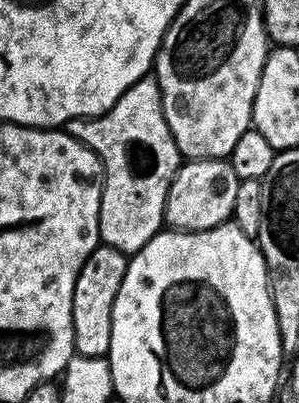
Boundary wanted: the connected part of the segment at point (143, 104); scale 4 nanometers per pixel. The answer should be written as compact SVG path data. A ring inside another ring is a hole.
M150 74L135 82L102 116L70 120L67 131L76 140L82 140L101 160L100 243L126 254L143 250L154 234L162 231L167 194L183 163L163 114L156 75Z

